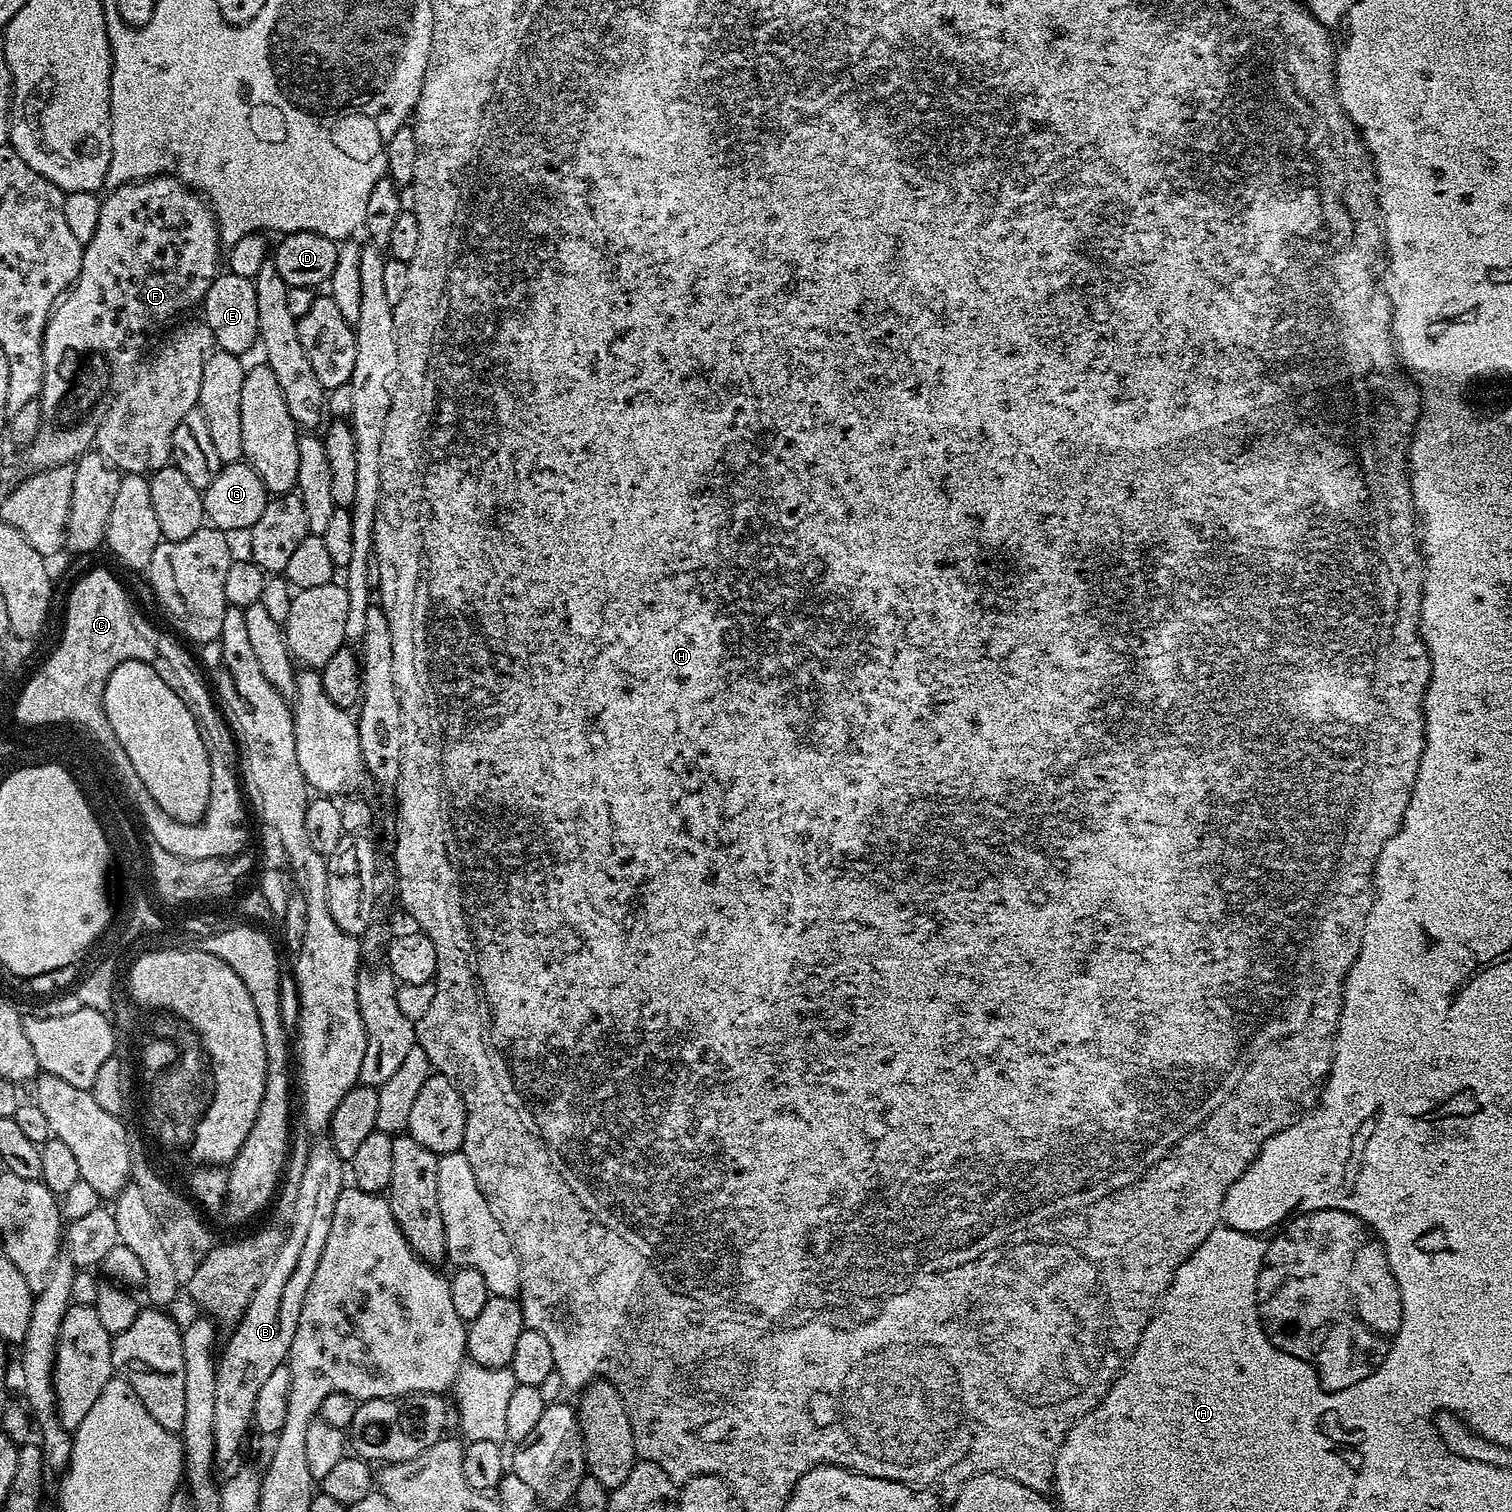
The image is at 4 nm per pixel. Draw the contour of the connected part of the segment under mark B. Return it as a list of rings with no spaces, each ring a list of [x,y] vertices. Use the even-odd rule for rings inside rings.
[[[313,1143],[308,1149],[306,1171],[302,1174],[302,1182],[298,1186],[298,1202],[294,1202],[292,1224],[288,1228],[286,1242],[278,1250],[270,1270],[264,1280],[254,1290],[254,1298],[250,1298],[250,1306],[244,1316],[234,1326],[232,1337],[223,1341],[216,1362],[216,1381],[214,1382],[214,1454],[217,1465],[228,1464],[240,1452],[244,1438],[253,1427],[252,1415],[254,1402],[258,1398],[258,1390],[270,1378],[273,1370],[288,1359],[290,1342],[294,1342],[294,1330],[298,1330],[298,1314],[302,1314],[302,1302],[306,1298],[306,1290],[310,1290],[310,1278],[314,1278],[314,1270],[318,1267],[318,1258],[322,1258],[322,1246],[326,1246],[326,1234],[330,1234],[330,1218],[334,1218],[334,1202],[338,1202],[338,1194],[346,1187],[346,1164],[338,1158],[331,1143]]]

